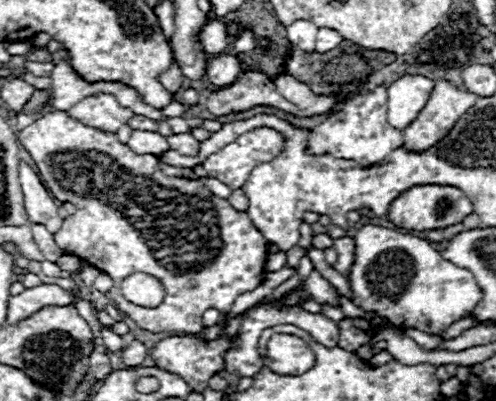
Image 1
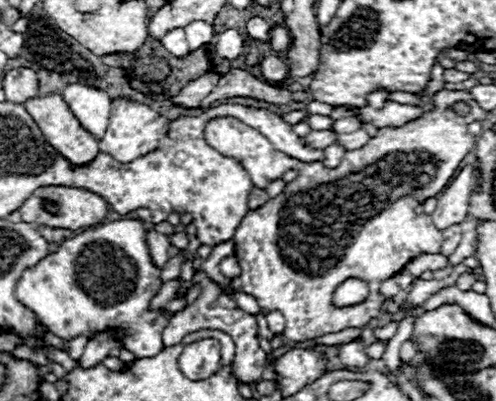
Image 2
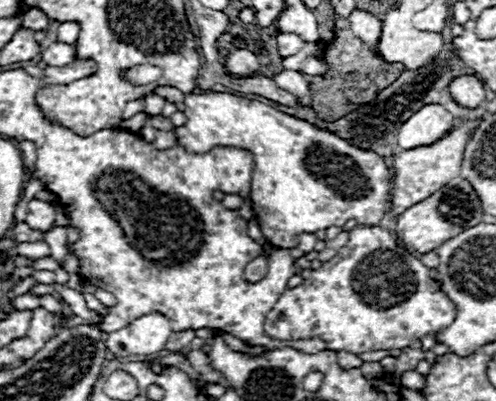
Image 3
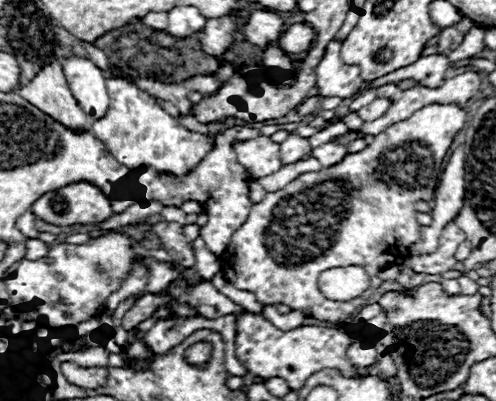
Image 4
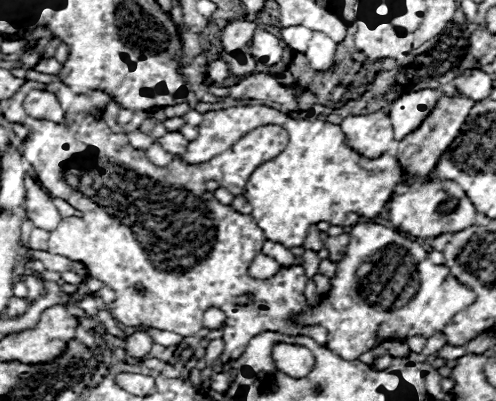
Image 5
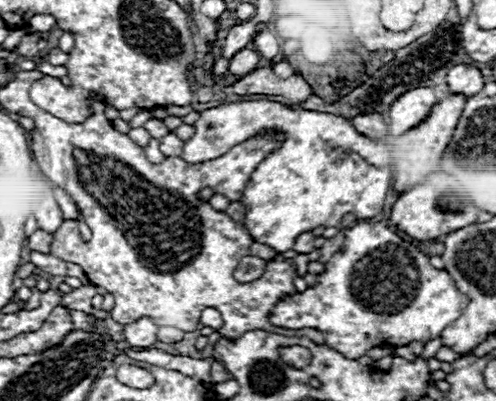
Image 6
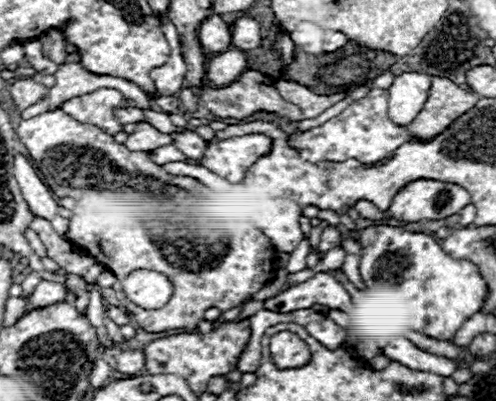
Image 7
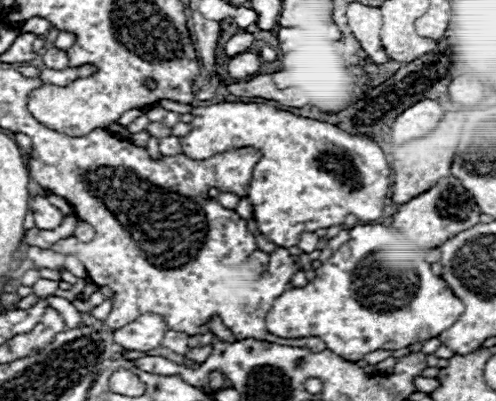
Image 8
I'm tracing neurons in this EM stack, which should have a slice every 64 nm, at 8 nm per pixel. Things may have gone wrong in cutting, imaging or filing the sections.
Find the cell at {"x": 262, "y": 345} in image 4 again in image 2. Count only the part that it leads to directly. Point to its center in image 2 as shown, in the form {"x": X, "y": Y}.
{"x": 296, "y": 368}

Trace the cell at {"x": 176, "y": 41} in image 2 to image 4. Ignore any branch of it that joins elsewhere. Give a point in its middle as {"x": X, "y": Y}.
{"x": 155, "y": 19}

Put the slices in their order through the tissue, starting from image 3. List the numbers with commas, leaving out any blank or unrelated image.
3, 8, 6, 5, 2, 1, 7, 4

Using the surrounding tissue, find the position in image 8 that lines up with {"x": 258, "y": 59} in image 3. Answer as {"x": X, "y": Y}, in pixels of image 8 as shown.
{"x": 259, "y": 61}

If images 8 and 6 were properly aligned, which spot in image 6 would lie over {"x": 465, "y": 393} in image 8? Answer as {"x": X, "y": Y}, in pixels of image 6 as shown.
{"x": 466, "y": 397}

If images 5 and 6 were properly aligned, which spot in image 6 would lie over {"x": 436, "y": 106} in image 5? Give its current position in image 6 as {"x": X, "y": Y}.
{"x": 432, "y": 99}

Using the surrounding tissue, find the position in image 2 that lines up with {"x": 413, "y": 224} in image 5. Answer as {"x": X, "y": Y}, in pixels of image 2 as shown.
{"x": 81, "y": 220}

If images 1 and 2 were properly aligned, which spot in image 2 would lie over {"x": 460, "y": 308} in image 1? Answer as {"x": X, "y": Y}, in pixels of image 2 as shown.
{"x": 34, "y": 307}

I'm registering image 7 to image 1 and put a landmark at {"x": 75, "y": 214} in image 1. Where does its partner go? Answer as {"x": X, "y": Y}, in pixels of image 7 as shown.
{"x": 76, "y": 211}

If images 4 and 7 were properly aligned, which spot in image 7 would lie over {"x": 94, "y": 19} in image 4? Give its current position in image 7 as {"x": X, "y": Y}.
{"x": 393, "y": 32}

